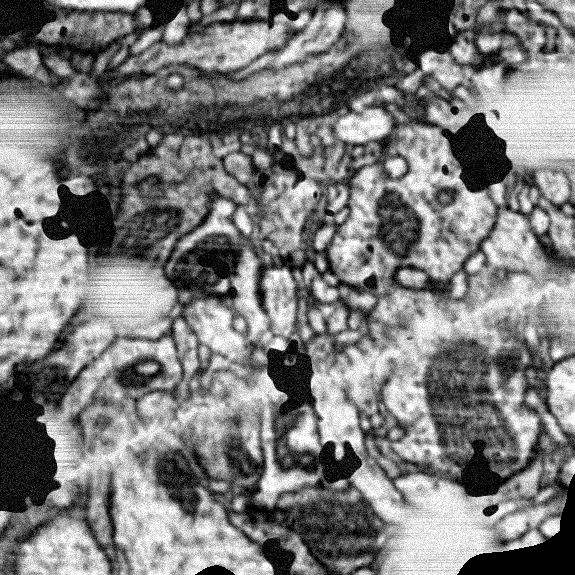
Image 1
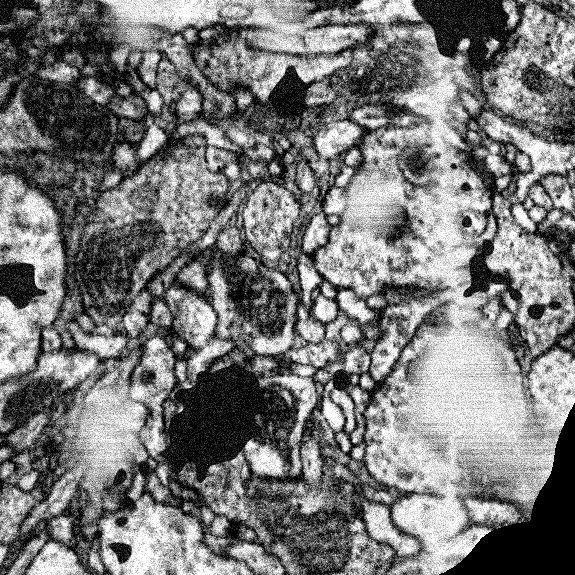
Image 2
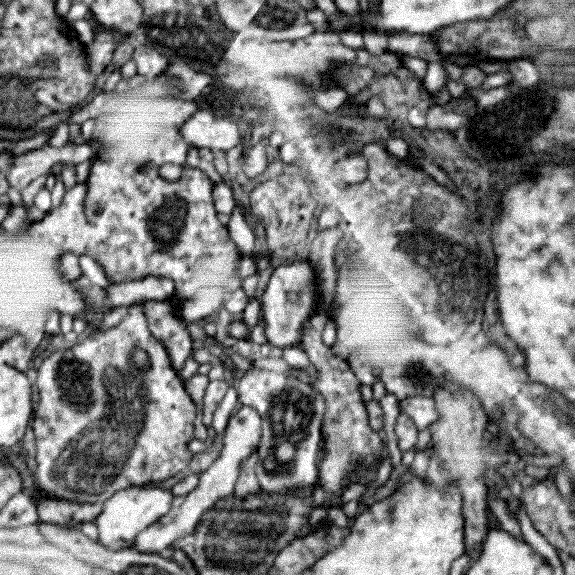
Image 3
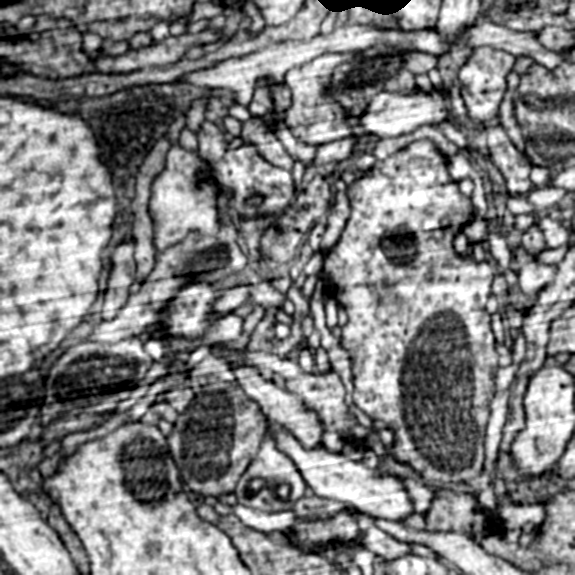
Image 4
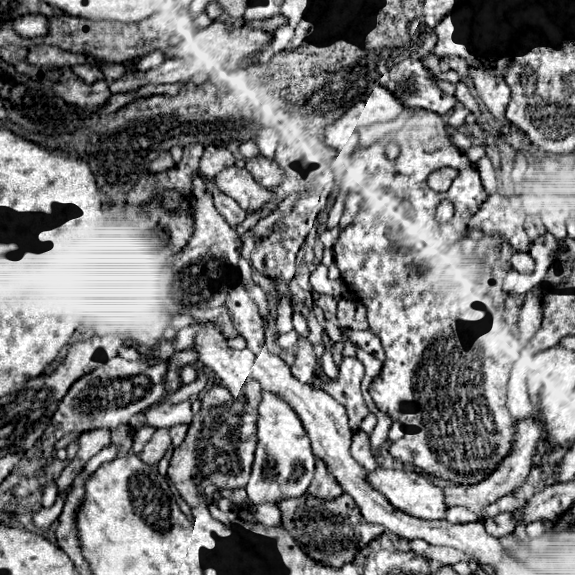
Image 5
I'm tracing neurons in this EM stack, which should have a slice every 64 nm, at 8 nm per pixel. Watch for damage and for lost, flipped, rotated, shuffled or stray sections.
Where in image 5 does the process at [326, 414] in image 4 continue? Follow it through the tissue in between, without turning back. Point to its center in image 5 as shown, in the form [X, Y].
[346, 389]

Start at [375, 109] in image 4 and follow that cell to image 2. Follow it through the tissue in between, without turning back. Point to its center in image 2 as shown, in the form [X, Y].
[336, 138]

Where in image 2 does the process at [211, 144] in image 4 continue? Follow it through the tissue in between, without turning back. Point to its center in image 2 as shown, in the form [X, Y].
[218, 159]

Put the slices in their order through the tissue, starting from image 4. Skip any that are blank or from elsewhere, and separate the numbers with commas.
4, 5, 1, 3, 2

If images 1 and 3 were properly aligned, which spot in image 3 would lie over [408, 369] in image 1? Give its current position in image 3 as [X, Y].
[171, 383]

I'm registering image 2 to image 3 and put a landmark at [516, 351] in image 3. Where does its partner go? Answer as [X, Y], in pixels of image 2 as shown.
[54, 337]

